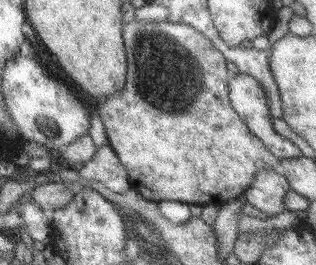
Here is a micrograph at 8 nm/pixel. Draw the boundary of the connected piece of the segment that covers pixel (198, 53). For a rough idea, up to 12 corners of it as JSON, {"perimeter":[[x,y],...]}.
{"perimeter":[[127,20],[99,103],[132,189],[223,206],[283,173],[191,25]]}

